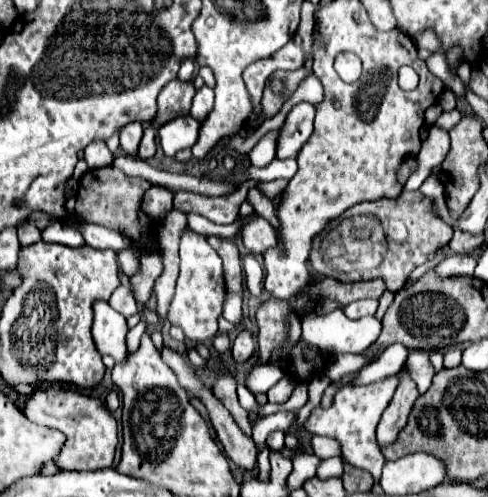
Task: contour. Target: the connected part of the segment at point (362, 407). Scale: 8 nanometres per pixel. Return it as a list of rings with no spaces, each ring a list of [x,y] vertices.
[[[390,375],[382,381],[368,383],[368,385],[344,387],[334,395],[334,401],[328,409],[322,409],[320,405],[312,409],[310,417],[304,423],[304,429],[310,435],[326,435],[326,437],[336,439],[340,443],[342,455],[348,459],[348,463],[354,467],[366,469],[377,481],[386,460],[381,450],[378,450],[376,423],[382,417],[382,411],[388,407],[396,387],[398,387],[398,375]]]

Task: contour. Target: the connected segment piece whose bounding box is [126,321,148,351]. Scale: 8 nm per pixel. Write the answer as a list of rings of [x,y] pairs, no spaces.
[[[140,321],[136,327],[132,327],[132,329],[128,331],[126,343],[128,343],[128,349],[130,349],[130,351],[136,351],[136,349],[140,347],[140,339],[142,339],[142,335],[146,333],[146,329],[148,329],[146,321]]]

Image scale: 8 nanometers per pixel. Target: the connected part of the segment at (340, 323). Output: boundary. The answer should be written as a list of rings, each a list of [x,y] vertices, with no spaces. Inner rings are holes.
[[[334,311],[326,317],[320,317],[316,313],[308,313],[302,317],[302,341],[308,347],[316,347],[318,351],[324,351],[324,355],[336,355],[336,353],[362,353],[370,343],[378,339],[382,331],[382,323],[376,317],[362,317],[362,319],[348,319],[342,311]]]

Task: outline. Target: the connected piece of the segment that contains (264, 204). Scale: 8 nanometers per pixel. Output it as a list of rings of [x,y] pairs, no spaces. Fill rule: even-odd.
[[[248,187],[248,201],[252,203],[254,211],[258,215],[262,215],[266,221],[272,223],[274,231],[276,231],[276,237],[280,237],[280,221],[278,221],[278,213],[276,213],[276,207],[272,201],[268,201],[256,187]]]

